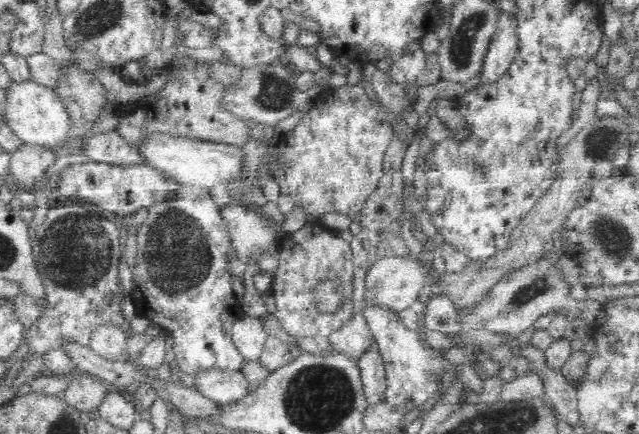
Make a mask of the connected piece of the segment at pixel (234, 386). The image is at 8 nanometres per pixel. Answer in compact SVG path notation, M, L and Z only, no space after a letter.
M209 370L199 373L189 382L205 397L219 405L226 406L249 395L251 384L245 374L239 371Z

